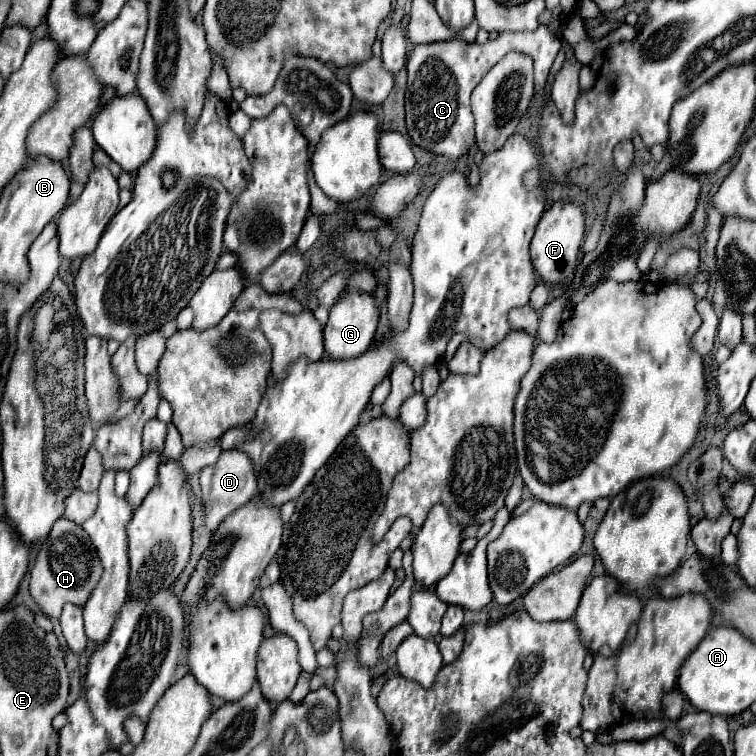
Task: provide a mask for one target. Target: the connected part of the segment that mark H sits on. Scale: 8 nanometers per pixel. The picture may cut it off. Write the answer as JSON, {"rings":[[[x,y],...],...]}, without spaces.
{"rings":[[[62,517],[54,523],[52,533],[40,547],[40,553],[32,569],[30,593],[34,601],[40,605],[42,613],[46,613],[48,617],[60,617],[64,603],[84,605],[94,587],[98,585],[100,577],[102,577],[102,563],[98,563],[98,553],[94,545],[90,545],[86,531],[74,521]]]}

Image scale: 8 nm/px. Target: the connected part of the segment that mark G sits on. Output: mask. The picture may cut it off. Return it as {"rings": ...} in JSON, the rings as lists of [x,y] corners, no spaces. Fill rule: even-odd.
{"rings":[[[346,293],[330,309],[330,319],[324,327],[324,349],[330,359],[354,359],[370,349],[378,325],[378,307],[370,293]]]}

